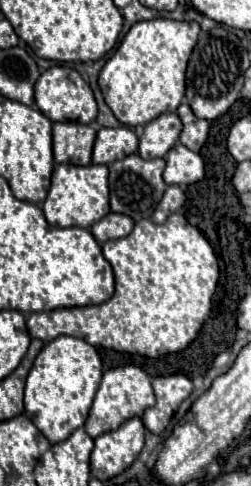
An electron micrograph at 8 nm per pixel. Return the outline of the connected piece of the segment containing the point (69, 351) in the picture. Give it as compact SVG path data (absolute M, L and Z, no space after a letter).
M58 336L40 350L26 378L24 392L26 416L52 444L62 442L76 428L84 426L100 378L102 378L102 360L96 348L74 336Z

